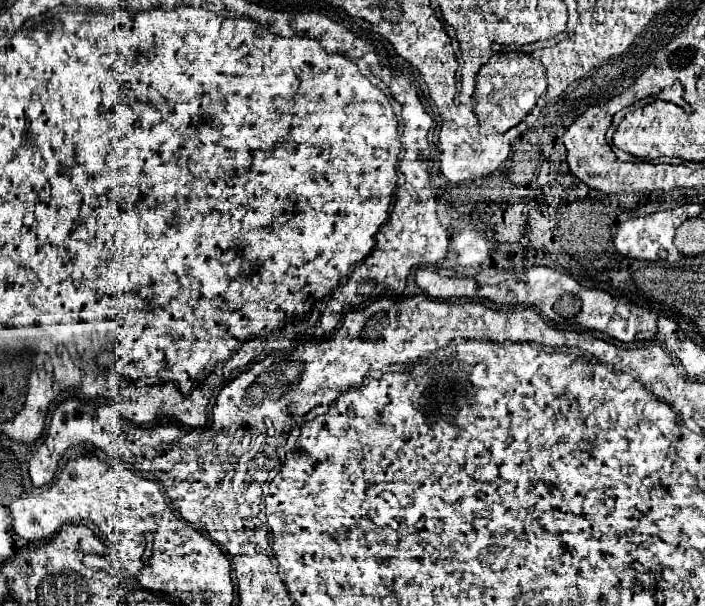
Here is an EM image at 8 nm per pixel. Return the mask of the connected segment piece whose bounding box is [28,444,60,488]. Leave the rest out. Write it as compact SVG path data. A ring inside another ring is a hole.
M46 444L32 456L30 460L30 478L32 478L32 484L36 488L42 488L46 486L52 478L54 478L54 472L58 468L58 462L60 458L46 458Z

